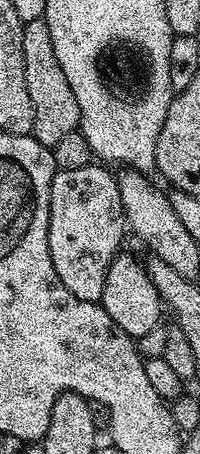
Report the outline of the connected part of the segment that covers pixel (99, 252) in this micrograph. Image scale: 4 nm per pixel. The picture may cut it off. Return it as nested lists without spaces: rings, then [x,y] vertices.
[[[92,163],[79,168],[78,171],[58,170],[51,184],[51,202],[49,203],[49,255],[53,259],[53,267],[57,267],[57,275],[61,283],[65,283],[65,287],[69,287],[69,291],[73,291],[77,299],[96,303],[102,302],[105,275],[115,256],[124,248],[123,233],[128,232],[119,182],[116,174],[114,172],[111,174],[107,169],[110,168]]]

